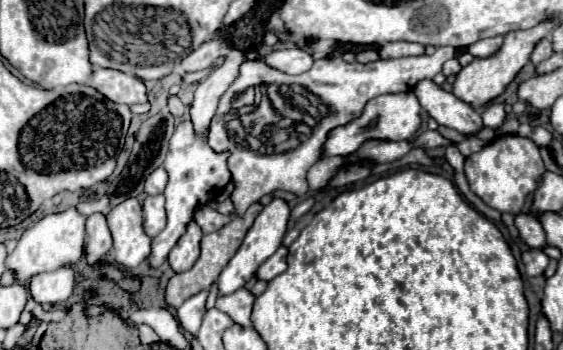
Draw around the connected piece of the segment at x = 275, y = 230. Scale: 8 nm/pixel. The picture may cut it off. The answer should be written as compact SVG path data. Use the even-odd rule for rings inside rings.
M273 197L271 203L267 203L267 205L261 209L261 213L257 215L253 227L247 231L247 235L245 235L241 247L237 249L235 257L227 263L227 267L221 271L221 275L219 275L219 279L217 279L217 283L219 283L219 295L227 295L227 293L233 293L233 291L241 289L241 287L245 285L245 281L249 281L249 279L255 275L257 267L259 267L263 261L267 261L267 259L279 249L281 239L283 239L283 235L285 235L285 231L287 231L289 211L291 211L291 209L289 209L289 205L287 205L287 201L285 201L283 197Z

